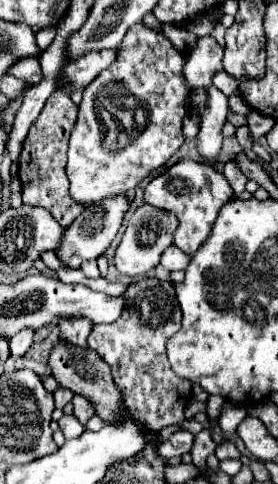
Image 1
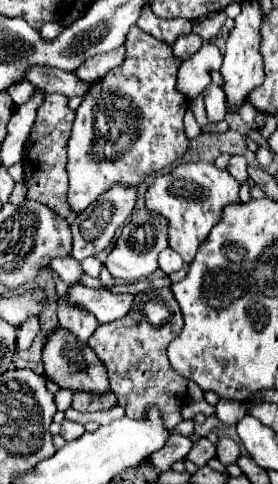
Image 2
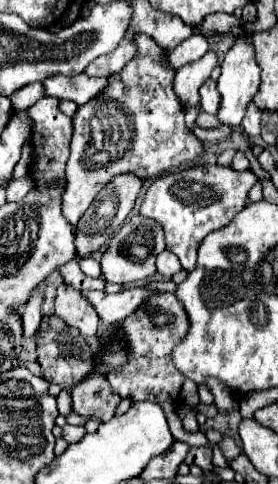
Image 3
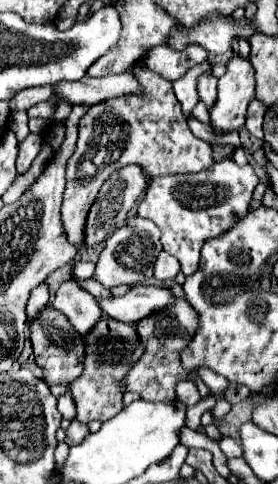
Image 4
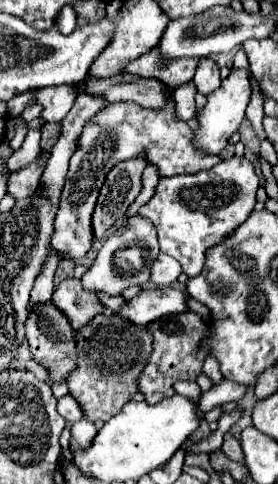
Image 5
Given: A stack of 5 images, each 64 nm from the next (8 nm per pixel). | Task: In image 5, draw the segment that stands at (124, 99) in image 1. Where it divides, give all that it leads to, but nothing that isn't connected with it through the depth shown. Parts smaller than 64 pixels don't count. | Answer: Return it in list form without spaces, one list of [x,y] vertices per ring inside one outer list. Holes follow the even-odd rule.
[[[172,96],[164,108],[140,108],[132,102],[106,104],[88,120],[82,128],[78,150],[70,158],[68,180],[62,190],[60,208],[56,216],[56,230],[52,236],[52,246],[66,254],[70,260],[80,260],[92,248],[92,210],[96,206],[98,192],[108,176],[108,172],[124,160],[144,156],[148,164],[158,168],[162,176],[174,174],[194,174],[208,170],[220,162],[218,156],[206,156],[194,146],[194,132],[184,120],[176,120],[176,108]]]

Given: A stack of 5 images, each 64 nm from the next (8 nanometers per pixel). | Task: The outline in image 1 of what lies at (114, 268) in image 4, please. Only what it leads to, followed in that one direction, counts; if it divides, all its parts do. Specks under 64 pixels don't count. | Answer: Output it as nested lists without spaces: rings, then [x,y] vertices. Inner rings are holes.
[[[144,204],[140,208],[136,208],[130,214],[126,232],[124,232],[122,242],[120,242],[120,246],[116,250],[116,256],[114,256],[114,264],[116,264],[118,272],[122,272],[130,278],[146,276],[160,262],[162,252],[168,246],[172,246],[172,234],[176,232],[176,224],[178,224],[178,220],[176,220],[176,216],[172,216],[172,212],[152,208],[150,204]]]

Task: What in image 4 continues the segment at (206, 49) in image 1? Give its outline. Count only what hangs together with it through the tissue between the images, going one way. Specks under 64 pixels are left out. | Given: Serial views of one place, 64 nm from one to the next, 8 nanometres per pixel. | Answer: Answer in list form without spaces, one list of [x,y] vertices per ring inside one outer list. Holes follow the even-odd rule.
[[[204,60],[202,64],[190,68],[182,78],[178,78],[174,82],[174,94],[182,106],[182,112],[186,116],[190,116],[192,108],[198,104],[198,92],[196,92],[196,84],[198,84],[198,78],[204,74],[204,72],[210,72],[212,70],[212,64],[210,60]]]

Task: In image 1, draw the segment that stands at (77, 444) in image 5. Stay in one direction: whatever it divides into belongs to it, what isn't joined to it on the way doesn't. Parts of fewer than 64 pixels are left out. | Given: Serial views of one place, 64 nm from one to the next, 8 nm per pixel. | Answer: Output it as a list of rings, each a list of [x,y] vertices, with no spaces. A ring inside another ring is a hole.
[[[64,414],[64,416],[58,420],[58,424],[60,424],[60,430],[64,432],[66,440],[78,438],[78,436],[84,432],[84,426],[82,426],[74,416],[66,416],[66,414]]]

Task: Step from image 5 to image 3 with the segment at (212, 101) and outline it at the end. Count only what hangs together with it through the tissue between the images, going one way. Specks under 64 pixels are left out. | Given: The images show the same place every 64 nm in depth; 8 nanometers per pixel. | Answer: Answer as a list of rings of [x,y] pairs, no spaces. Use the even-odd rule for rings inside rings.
[[[244,32],[244,38],[234,40],[234,44],[226,52],[220,68],[222,68],[222,74],[218,78],[218,90],[222,94],[222,104],[218,110],[218,120],[222,124],[236,126],[242,122],[246,106],[250,104],[252,96],[258,92],[258,86],[260,86],[260,66],[256,64],[256,54],[254,54],[254,44],[252,44],[250,34]]]

